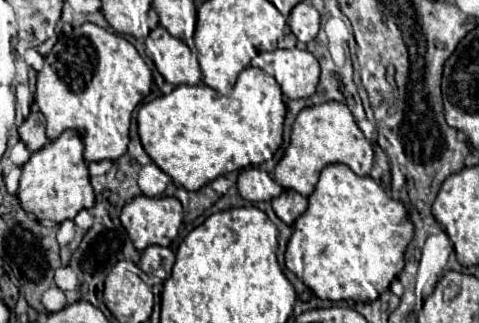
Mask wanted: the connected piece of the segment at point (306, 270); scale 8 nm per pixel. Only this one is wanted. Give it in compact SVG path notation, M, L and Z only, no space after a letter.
M335 163L321 171L315 191L309 195L307 211L295 221L293 233L285 251L285 266L293 271L319 299L341 301L374 301L405 265L405 249L413 239L413 223L407 217L405 207L391 199L379 183L371 177L357 177L347 165Z

